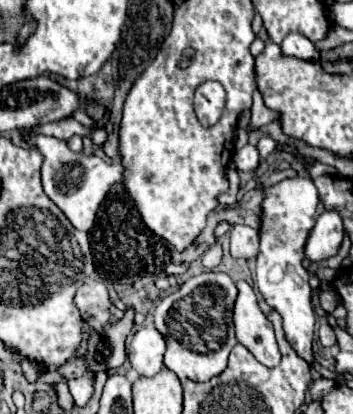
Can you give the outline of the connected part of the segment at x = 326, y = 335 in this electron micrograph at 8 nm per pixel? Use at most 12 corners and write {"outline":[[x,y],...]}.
{"outline":[[326,321],[320,327],[318,339],[324,347],[336,345],[336,335]]}

